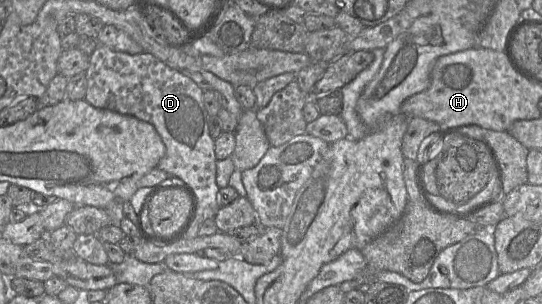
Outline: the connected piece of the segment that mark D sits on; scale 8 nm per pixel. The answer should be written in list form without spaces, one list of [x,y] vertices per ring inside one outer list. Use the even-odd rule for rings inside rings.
[[[99,45],[90,55],[90,65],[85,73],[87,77],[85,100],[96,108],[132,115],[151,123],[166,147],[165,156],[157,168],[176,176],[178,181],[190,187],[198,198],[198,209],[203,211],[205,219],[214,218],[220,208],[217,203],[217,193],[220,188],[216,183],[215,140],[209,132],[209,114],[204,106],[202,88],[191,78],[167,66],[150,53],[129,54],[112,50],[104,45]]]

